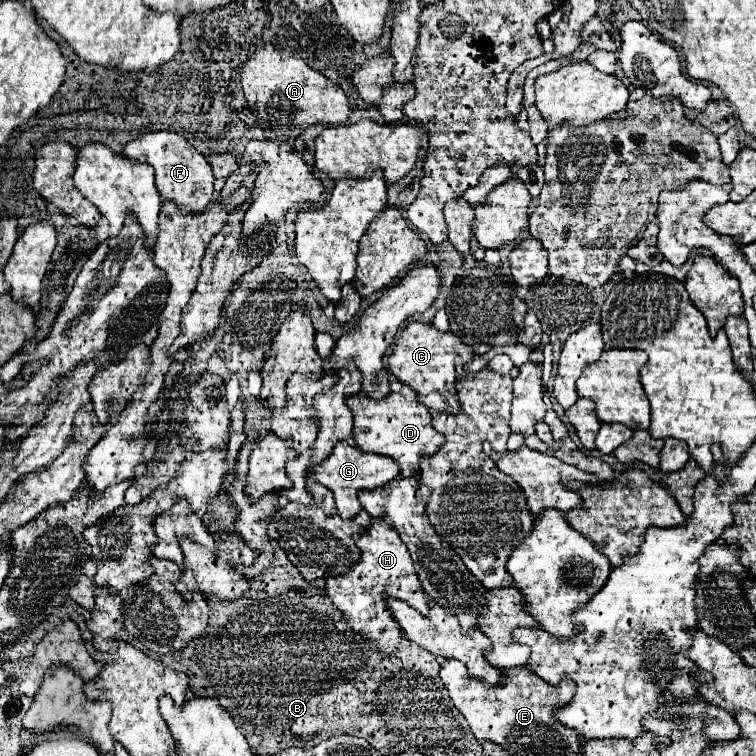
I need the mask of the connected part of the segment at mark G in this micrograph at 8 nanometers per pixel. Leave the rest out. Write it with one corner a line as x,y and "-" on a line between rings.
346,440
338,442
332,448
330,456
322,464
310,466
310,470
308,470
310,478
324,484
334,494
338,516
344,518
344,520
352,520
360,512
360,502
358,502
358,492
360,490
380,488
388,480
394,480
398,474
400,472
398,472
398,466
394,466
394,460
390,460
386,456
378,456
378,454
360,452
356,446
350,446

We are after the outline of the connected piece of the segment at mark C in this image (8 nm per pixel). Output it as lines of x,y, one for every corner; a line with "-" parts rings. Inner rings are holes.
408,322
402,334
398,336
392,354
388,356
388,370
406,386
410,386
418,400
430,408
430,410
448,410
458,412
458,396
456,396
456,370
454,360
462,358
464,362
470,362
474,358
472,348
462,344
458,336
452,332
440,332
432,324
424,322
-
460,348
460,354
456,354

